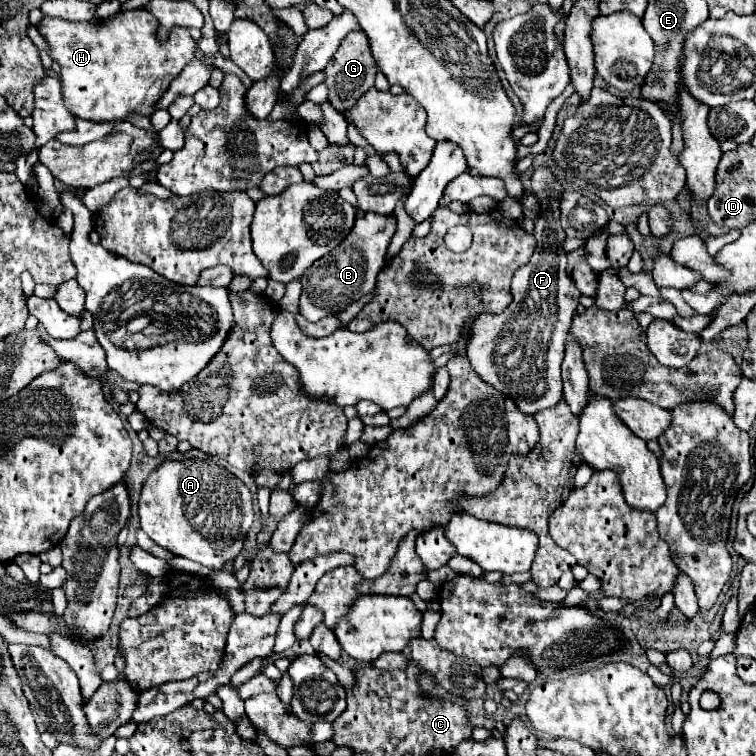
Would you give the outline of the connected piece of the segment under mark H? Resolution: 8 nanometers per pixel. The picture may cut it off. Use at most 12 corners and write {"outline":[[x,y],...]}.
{"outline":[[146,9],[42,17],[66,109],[150,117],[196,41]]}

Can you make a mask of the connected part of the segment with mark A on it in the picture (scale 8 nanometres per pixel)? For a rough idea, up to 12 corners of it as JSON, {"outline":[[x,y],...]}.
{"outline":[[208,459],[144,481],[140,527],[218,571],[254,523],[252,493]]}

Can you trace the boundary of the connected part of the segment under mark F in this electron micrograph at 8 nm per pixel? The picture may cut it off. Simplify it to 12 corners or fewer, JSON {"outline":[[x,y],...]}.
{"outline":[[532,173],[544,211],[512,303],[482,313],[472,369],[534,415],[562,399],[578,307],[558,219],[562,185]]}

